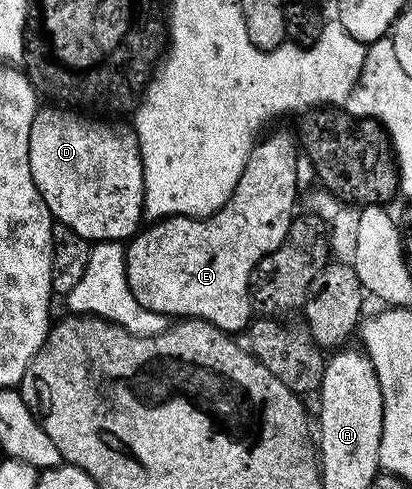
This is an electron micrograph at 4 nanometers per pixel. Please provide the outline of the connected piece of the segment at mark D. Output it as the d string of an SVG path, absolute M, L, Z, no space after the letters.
M59 106L50 107L38 109L28 141L32 179L48 210L60 225L71 228L90 242L132 239L140 231L145 205L145 181L137 131L125 122L92 118Z

